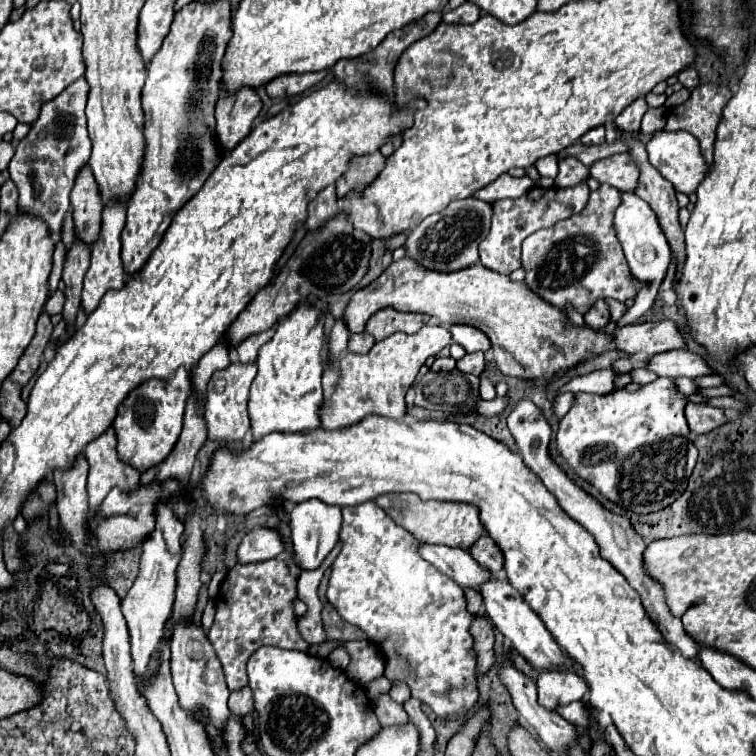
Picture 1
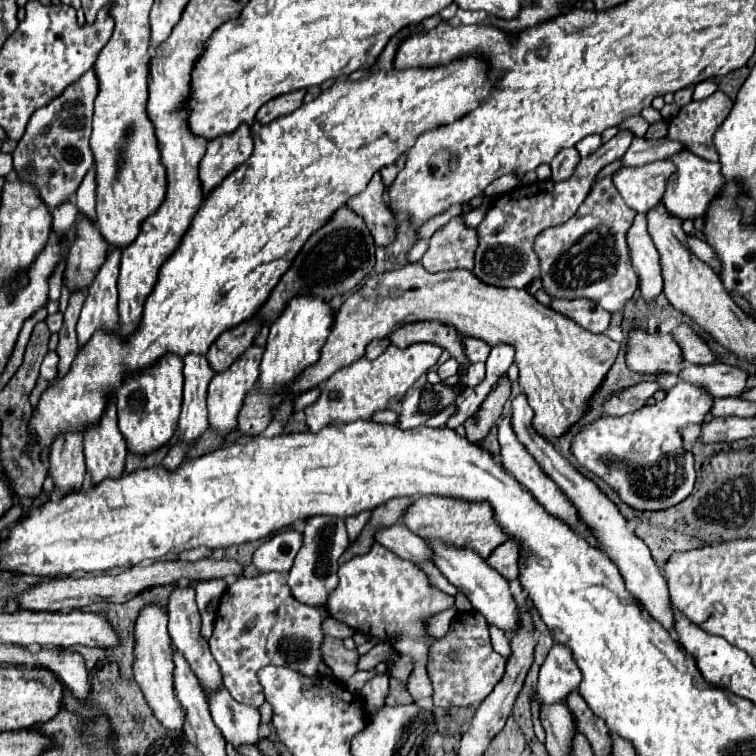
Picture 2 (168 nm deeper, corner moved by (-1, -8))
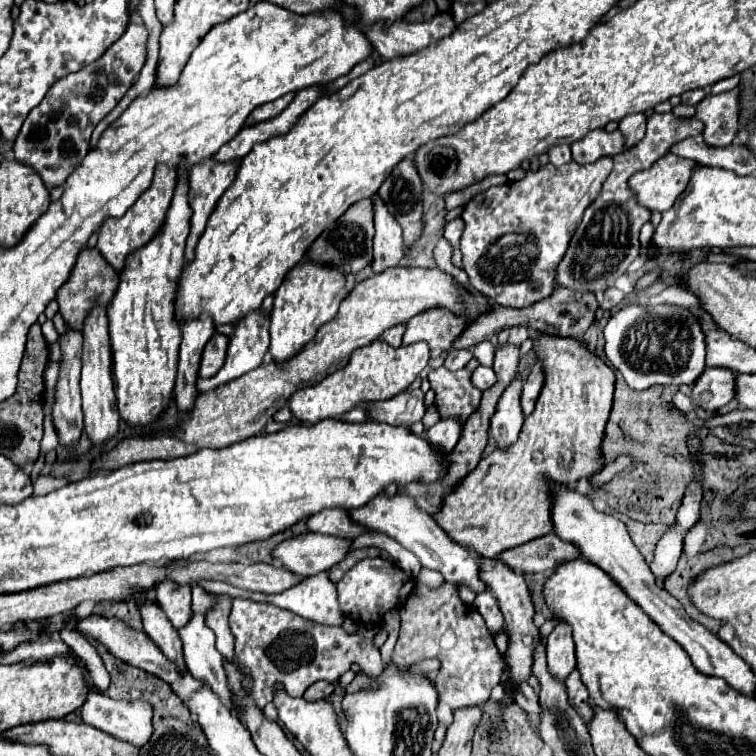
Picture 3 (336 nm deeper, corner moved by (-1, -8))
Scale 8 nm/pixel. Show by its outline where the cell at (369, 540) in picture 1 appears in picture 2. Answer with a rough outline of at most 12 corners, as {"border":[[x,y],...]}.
{"border":[[376,542],[342,564],[330,616],[378,640],[424,638],[454,604]]}

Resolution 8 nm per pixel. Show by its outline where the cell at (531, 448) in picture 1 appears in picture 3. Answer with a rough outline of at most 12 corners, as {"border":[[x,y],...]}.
{"border":[[532,368],[524,382],[520,404],[530,416],[544,384],[542,370]]}

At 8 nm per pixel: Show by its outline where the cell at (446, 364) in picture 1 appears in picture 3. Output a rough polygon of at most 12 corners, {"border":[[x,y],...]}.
{"border":[[452,350],[444,360],[448,370],[462,370],[470,350]]}

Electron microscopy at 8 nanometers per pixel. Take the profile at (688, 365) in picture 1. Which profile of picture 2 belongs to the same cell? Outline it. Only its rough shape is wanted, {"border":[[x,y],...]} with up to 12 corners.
{"border":[[728,364],[686,366],[680,378],[714,398],[738,398],[748,372]]}

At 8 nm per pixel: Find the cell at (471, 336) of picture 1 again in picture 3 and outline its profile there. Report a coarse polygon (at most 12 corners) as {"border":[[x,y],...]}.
{"border":[[488,340],[472,348],[482,366],[492,366],[494,344]]}

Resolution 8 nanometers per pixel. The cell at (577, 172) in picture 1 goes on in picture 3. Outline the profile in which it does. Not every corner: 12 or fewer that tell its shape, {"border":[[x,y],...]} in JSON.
{"border":[[554,146],[548,150],[550,164],[564,166],[572,160],[570,146]]}

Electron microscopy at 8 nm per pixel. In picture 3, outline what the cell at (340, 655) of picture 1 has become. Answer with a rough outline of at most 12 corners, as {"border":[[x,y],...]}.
{"border":[[418,584],[404,602],[392,662],[440,660],[448,728],[482,706],[502,654],[458,588]]}

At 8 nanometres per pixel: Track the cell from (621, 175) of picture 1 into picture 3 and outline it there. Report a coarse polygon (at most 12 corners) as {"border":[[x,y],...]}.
{"border":[[666,154],[628,188],[650,212],[672,208],[696,162]]}

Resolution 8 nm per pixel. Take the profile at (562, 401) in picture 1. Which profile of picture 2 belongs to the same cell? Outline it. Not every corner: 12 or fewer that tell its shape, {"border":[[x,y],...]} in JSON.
{"border":[[642,382],[604,402],[608,416],[636,412],[662,390],[658,382]]}

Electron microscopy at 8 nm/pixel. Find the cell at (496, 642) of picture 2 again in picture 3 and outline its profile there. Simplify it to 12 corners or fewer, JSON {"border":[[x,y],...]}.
{"border":[[492,592],[474,600],[488,630],[496,634],[504,628],[504,618]]}

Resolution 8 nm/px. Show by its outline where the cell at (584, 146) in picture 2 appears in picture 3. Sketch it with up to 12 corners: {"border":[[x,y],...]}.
{"border":[[594,130],[576,140],[572,158],[590,164],[602,156],[620,154],[624,136]]}

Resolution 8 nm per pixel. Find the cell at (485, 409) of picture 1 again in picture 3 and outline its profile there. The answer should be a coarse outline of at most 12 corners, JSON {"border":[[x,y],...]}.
{"border":[[366,406],[354,410],[340,416],[344,422],[366,422]]}

